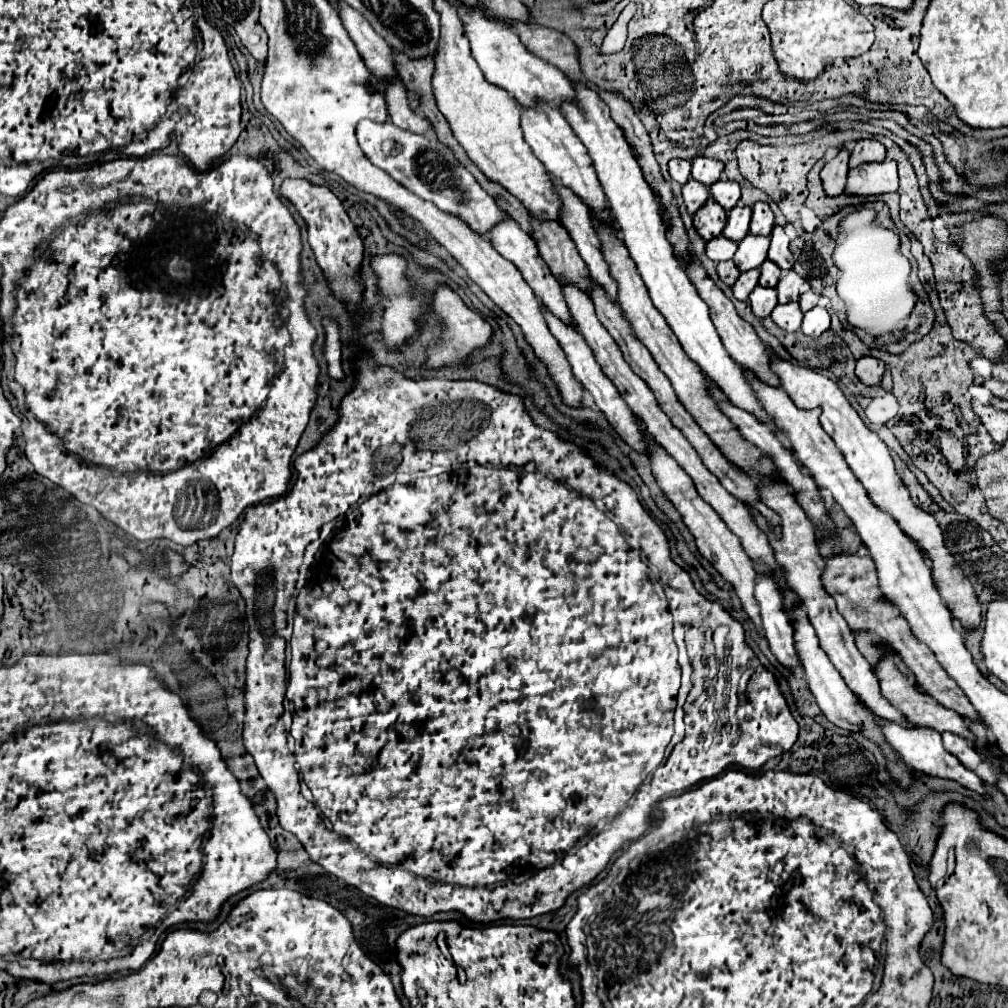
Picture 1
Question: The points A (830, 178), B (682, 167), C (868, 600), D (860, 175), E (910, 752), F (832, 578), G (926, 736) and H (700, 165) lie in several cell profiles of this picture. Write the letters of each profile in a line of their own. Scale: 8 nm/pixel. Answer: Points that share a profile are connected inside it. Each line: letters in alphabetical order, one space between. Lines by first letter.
A
B
C F
D
E G
H

